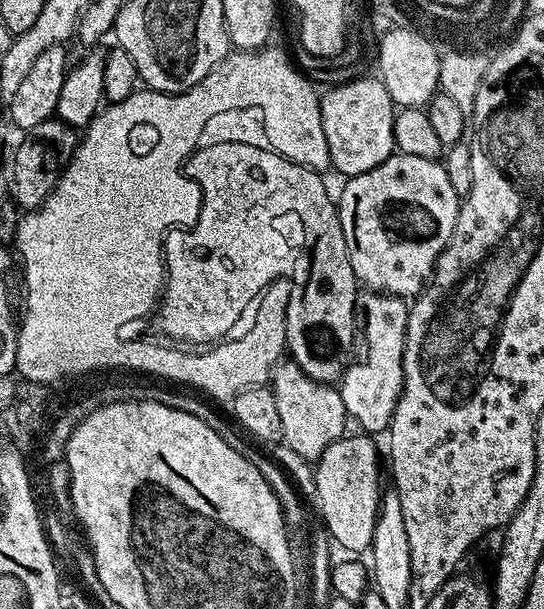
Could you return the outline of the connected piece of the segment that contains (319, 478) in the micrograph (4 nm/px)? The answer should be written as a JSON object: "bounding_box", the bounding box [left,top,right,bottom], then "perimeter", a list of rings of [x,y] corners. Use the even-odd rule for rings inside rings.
{"bounding_box":[314,432,381,551],"perimeter":[[[355,432],[355,435],[338,438],[314,463],[315,470],[315,494],[319,497],[319,510],[323,513],[323,522],[327,525],[329,533],[335,537],[339,546],[347,550],[370,551],[371,541],[375,525],[379,519],[379,504],[381,501],[381,489],[379,490],[379,450],[375,447],[376,439],[363,432]]]}

